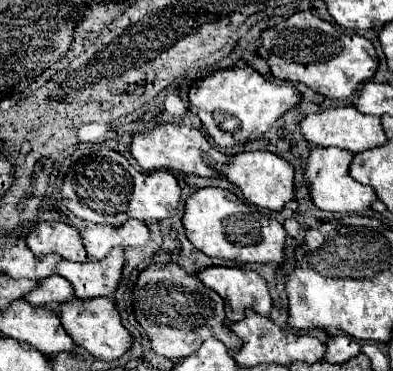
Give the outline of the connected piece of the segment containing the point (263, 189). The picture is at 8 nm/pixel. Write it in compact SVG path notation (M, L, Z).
M265 150L239 152L229 162L225 162L219 168L219 172L223 178L227 178L231 184L235 184L241 190L247 202L255 206L279 212L283 210L283 204L293 200L293 168L289 166L287 160L273 156L271 152L265 152Z

